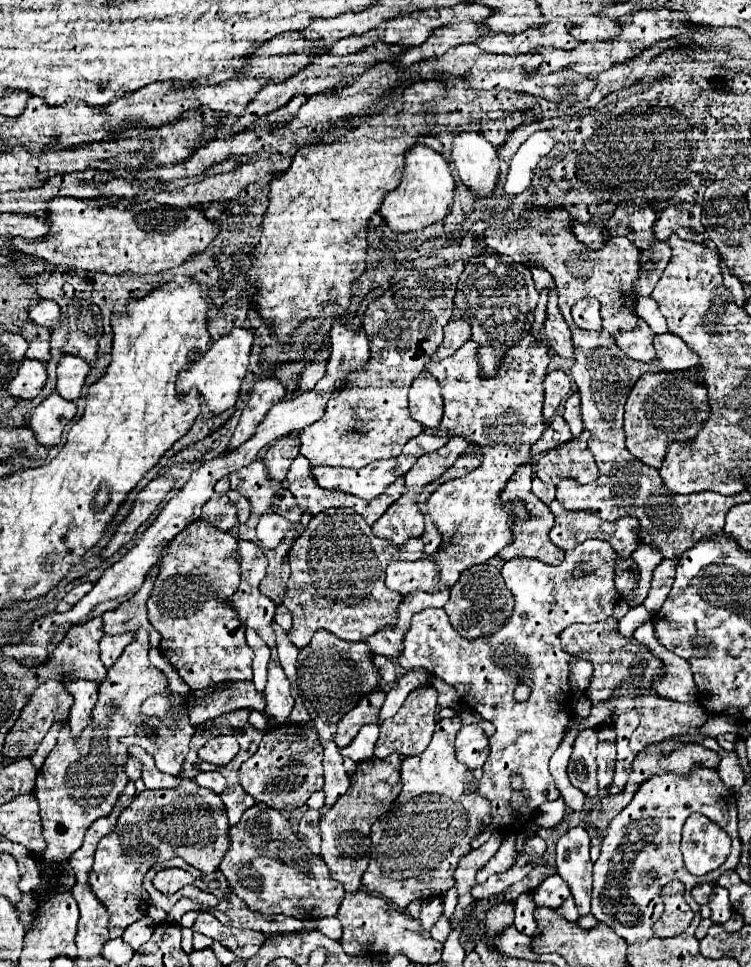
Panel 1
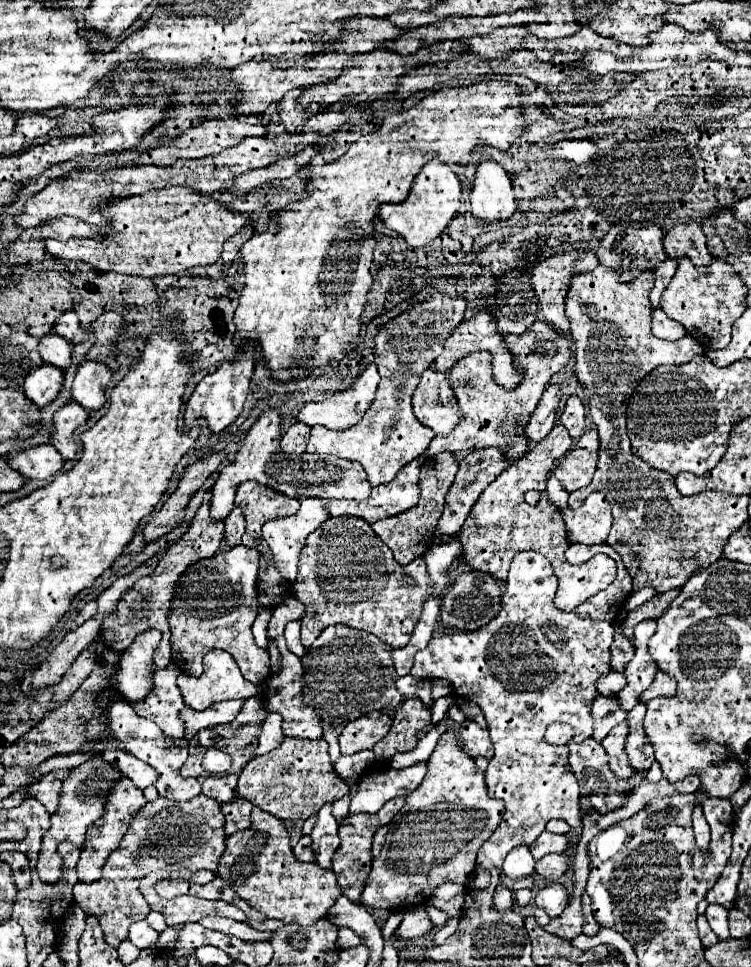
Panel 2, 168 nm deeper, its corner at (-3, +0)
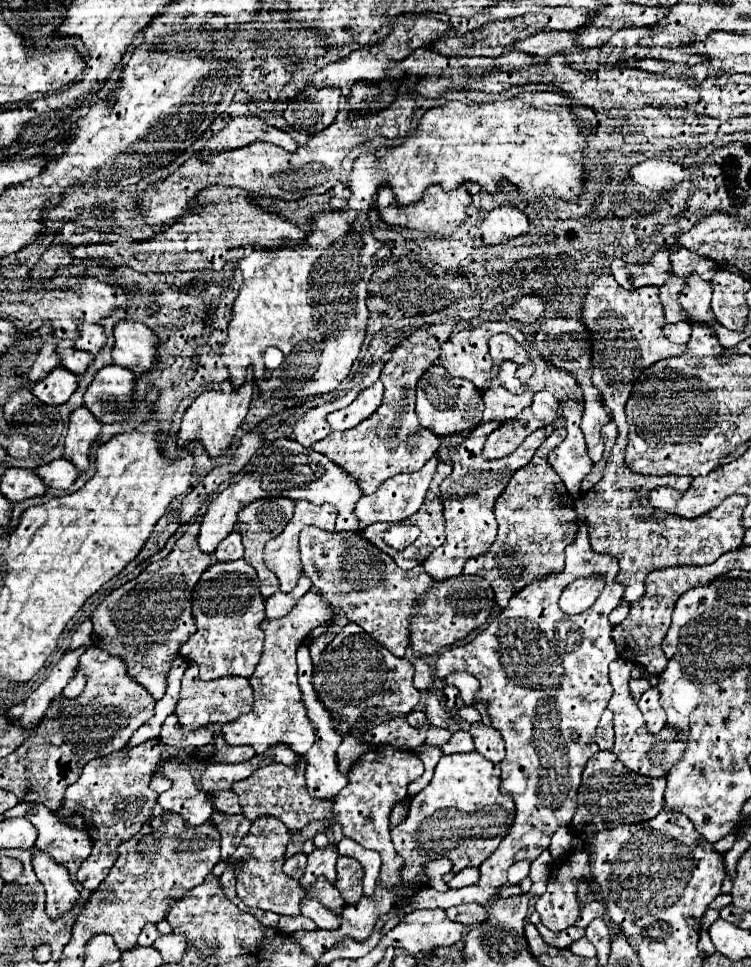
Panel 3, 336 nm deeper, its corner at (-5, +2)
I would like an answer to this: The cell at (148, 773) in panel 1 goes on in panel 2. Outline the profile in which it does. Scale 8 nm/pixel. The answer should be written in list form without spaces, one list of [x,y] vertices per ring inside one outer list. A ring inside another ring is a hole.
[[[113,700],[113,708],[109,710],[109,726],[113,728],[113,736],[117,738],[119,748],[125,748],[135,758],[153,766],[153,770],[159,774],[159,780],[157,780],[155,788],[165,798],[181,802],[181,800],[191,800],[191,798],[201,794],[201,784],[195,778],[183,778],[181,772],[179,772],[181,766],[185,764],[187,756],[189,756],[189,750],[187,750],[189,744],[185,740],[169,738],[153,722],[133,716],[133,708],[125,700]]]

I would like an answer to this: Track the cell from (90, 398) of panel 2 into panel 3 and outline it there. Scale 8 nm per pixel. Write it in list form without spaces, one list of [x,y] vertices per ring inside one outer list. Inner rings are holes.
[[[115,364],[103,366],[87,386],[85,406],[99,422],[123,420],[123,414],[119,412],[129,408],[133,380],[135,374],[127,368],[119,368]]]

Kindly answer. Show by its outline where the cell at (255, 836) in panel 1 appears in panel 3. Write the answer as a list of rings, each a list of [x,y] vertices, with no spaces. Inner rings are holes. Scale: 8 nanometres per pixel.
[[[263,816],[251,824],[249,834],[243,836],[243,842],[237,846],[235,854],[231,856],[231,864],[229,864],[229,868],[235,870],[237,896],[251,908],[271,910],[275,914],[287,914],[287,916],[301,914],[303,898],[317,898],[323,906],[327,906],[335,912],[341,912],[345,906],[345,900],[339,894],[339,890],[333,886],[331,880],[317,878],[311,886],[305,888],[305,886],[301,886],[299,880],[295,880],[295,878],[291,880],[291,876],[287,876],[283,872],[287,842],[289,842],[289,830],[277,818]]]

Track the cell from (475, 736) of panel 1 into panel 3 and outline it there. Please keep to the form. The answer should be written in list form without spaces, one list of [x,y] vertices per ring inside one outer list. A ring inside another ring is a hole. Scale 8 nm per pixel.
[[[475,722],[475,724],[471,724],[469,734],[473,736],[475,750],[479,754],[483,754],[485,758],[489,758],[495,764],[499,764],[505,758],[505,744],[503,744],[499,730],[483,726],[481,722]]]

